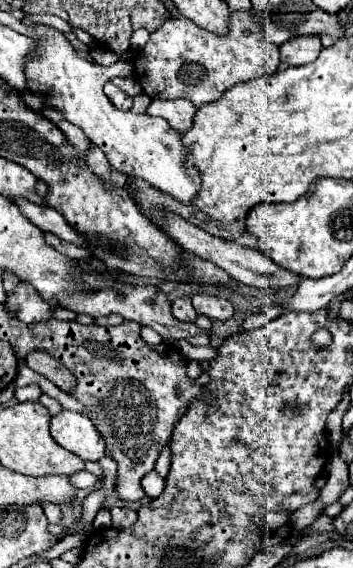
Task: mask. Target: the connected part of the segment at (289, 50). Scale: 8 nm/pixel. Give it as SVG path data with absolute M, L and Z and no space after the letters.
M296 37L280 45L282 61L290 67L312 63L320 51L322 51L320 37Z

